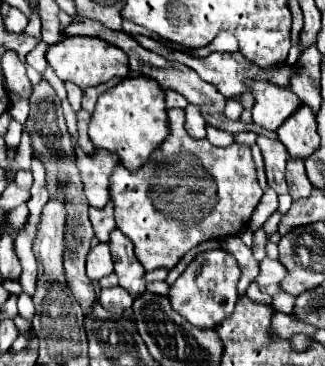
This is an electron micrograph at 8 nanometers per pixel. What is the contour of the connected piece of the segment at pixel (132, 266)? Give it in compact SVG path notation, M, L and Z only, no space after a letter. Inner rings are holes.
M113 229L109 237L109 247L115 263L115 273L119 277L119 285L127 289L133 297L137 297L137 293L145 291L145 269L141 269L133 253L133 243L119 229Z

